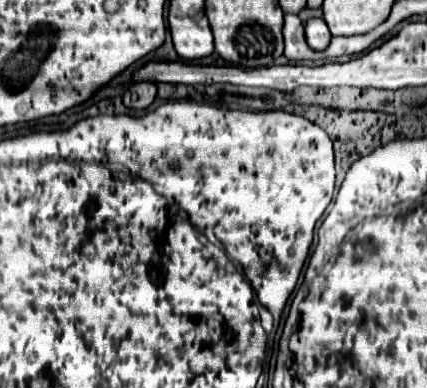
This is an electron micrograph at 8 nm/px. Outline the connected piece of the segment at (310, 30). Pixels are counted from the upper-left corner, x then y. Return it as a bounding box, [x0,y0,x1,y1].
[304,18,330,50]

